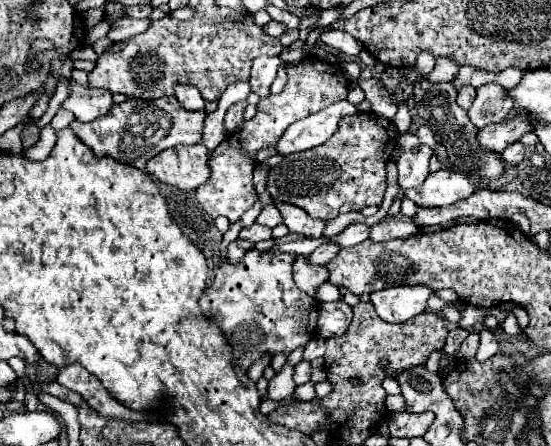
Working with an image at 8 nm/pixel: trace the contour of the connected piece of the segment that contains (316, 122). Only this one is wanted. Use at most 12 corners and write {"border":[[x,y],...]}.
{"border":[[350,101],[292,123],[278,155],[306,151],[334,135],[340,119],[358,113]]}

